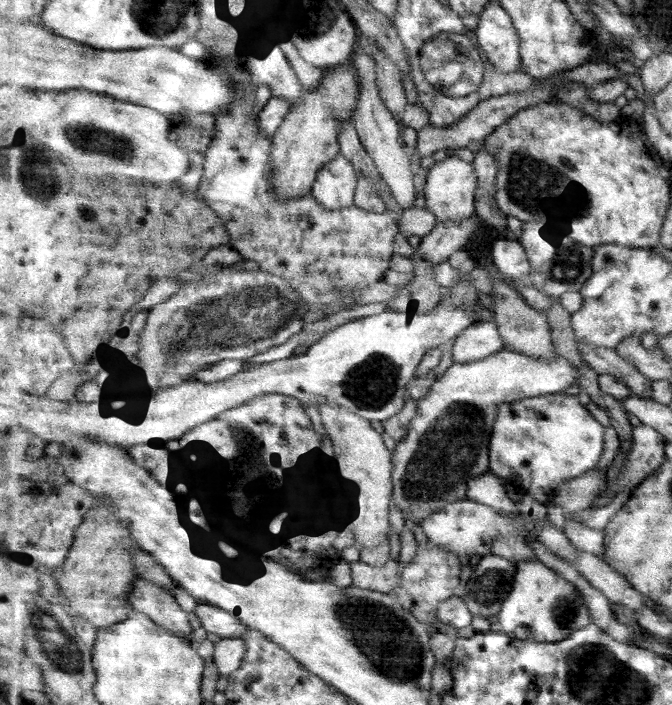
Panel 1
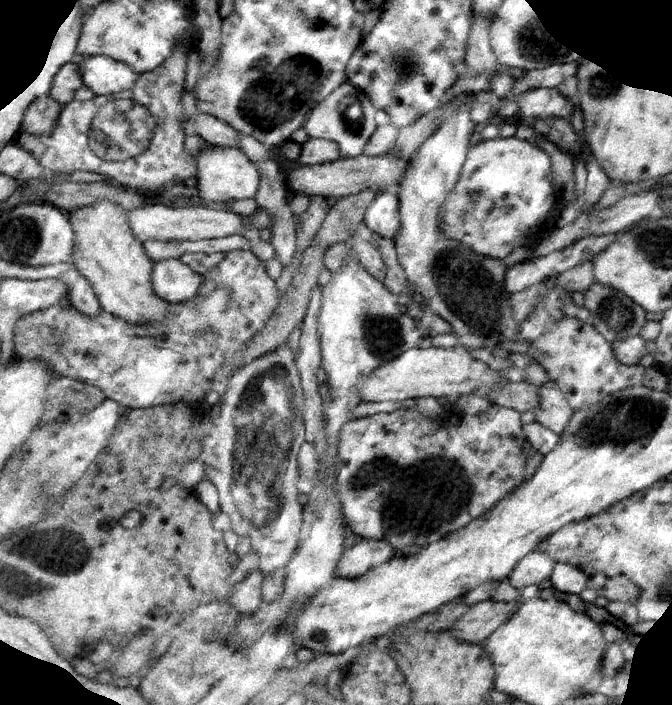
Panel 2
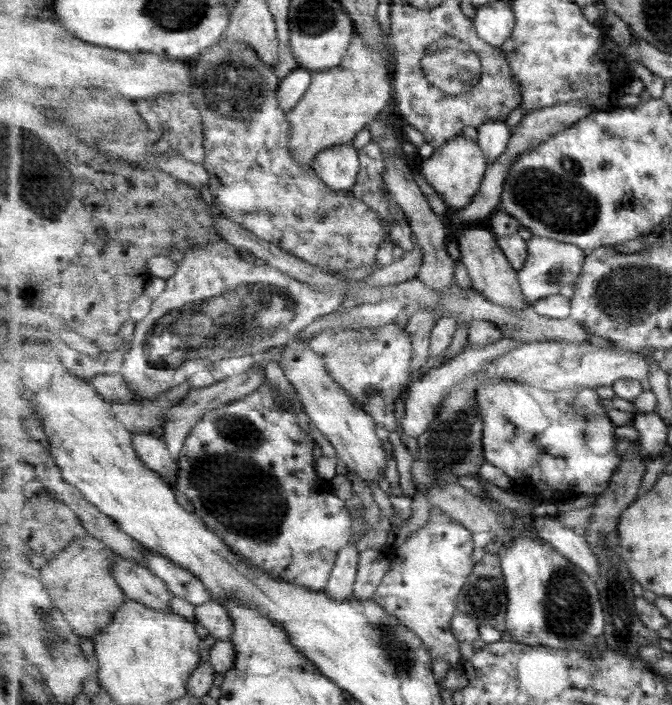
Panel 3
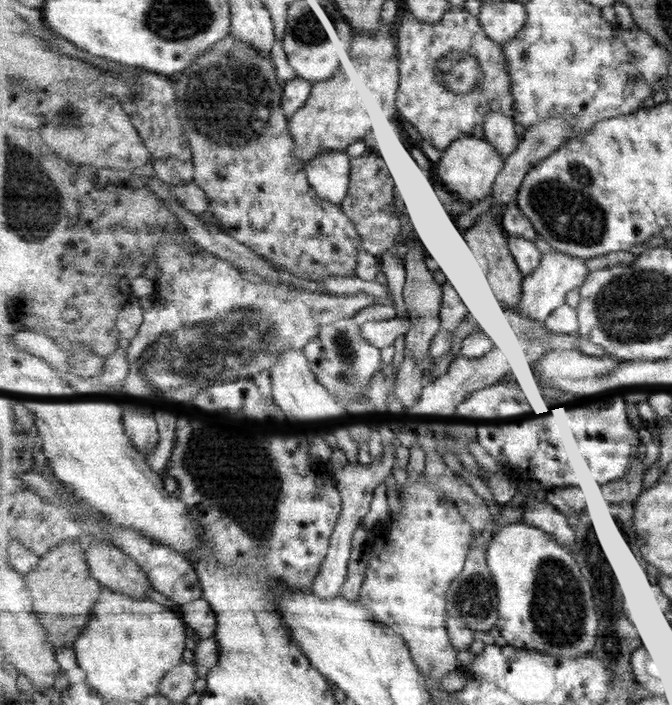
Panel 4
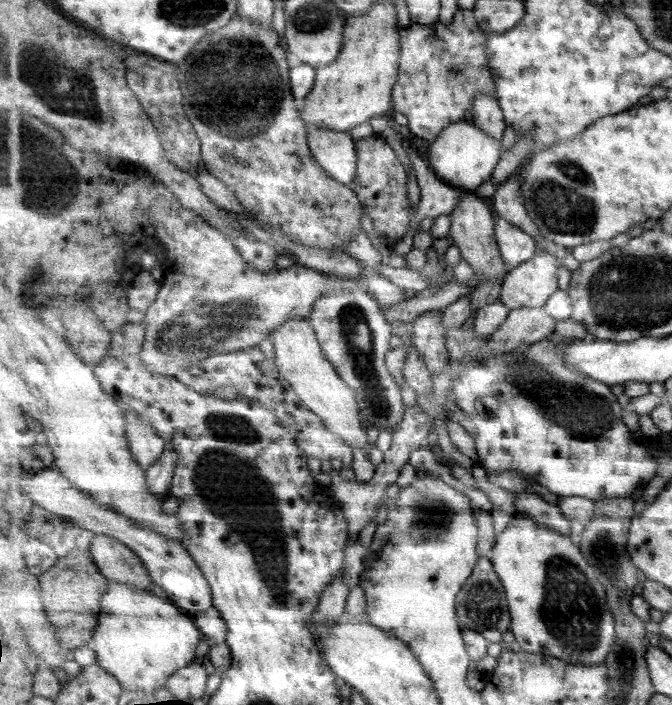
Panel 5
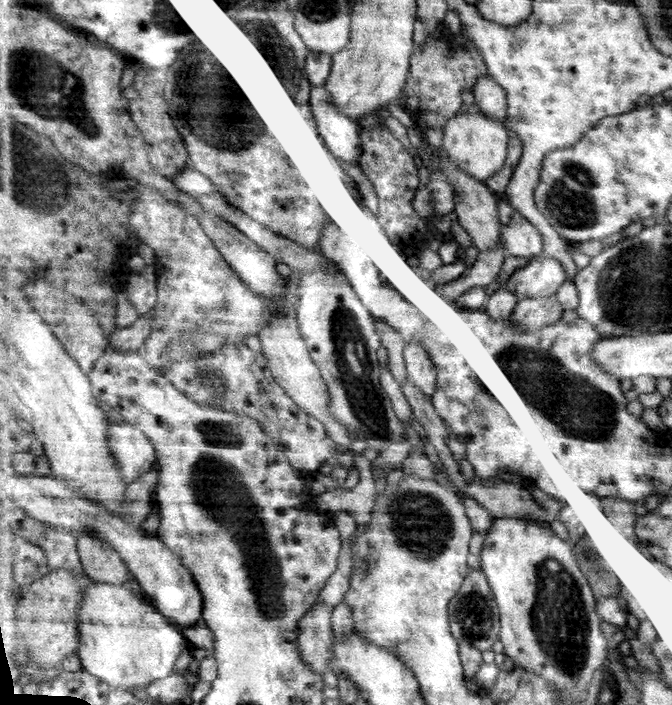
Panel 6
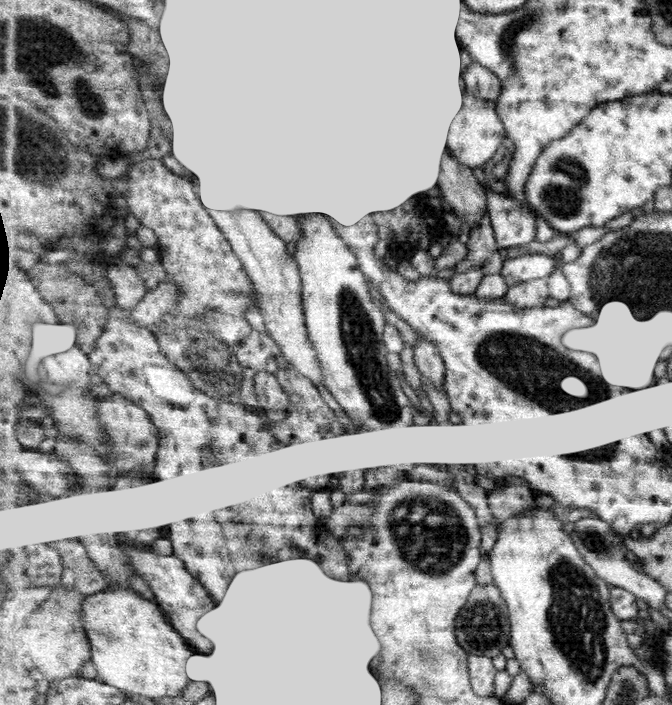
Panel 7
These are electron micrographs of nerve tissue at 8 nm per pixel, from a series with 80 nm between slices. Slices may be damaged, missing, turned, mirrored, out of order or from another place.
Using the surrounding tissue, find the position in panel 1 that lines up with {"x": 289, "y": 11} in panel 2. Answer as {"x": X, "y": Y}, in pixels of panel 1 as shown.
{"x": 629, "y": 170}

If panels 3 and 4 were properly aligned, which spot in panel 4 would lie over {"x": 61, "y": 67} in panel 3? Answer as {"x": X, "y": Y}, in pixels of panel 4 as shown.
{"x": 49, "y": 80}

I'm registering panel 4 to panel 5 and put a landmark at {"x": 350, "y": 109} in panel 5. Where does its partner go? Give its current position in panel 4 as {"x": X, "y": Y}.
{"x": 345, "y": 123}

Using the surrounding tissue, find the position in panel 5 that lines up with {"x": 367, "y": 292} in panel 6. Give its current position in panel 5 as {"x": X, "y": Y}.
{"x": 375, "y": 286}

